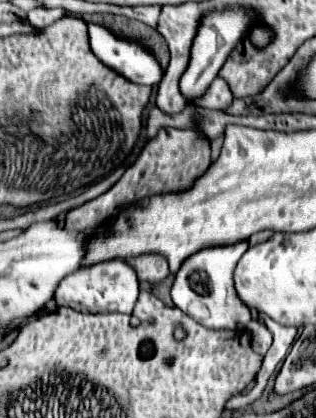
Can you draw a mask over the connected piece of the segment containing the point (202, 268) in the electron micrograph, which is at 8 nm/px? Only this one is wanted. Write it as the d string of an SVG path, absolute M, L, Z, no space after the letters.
M247 241L229 247L211 247L191 255L175 275L171 299L177 309L209 329L243 329L251 321L249 307L239 299L233 287L233 271L241 255L247 251Z

